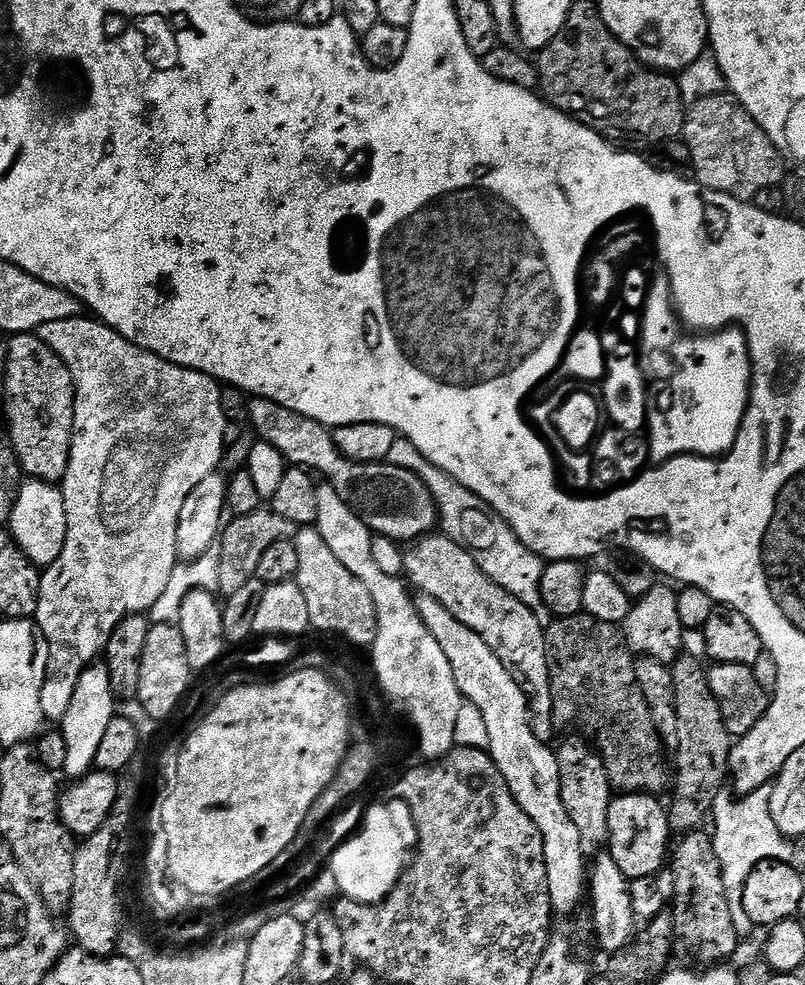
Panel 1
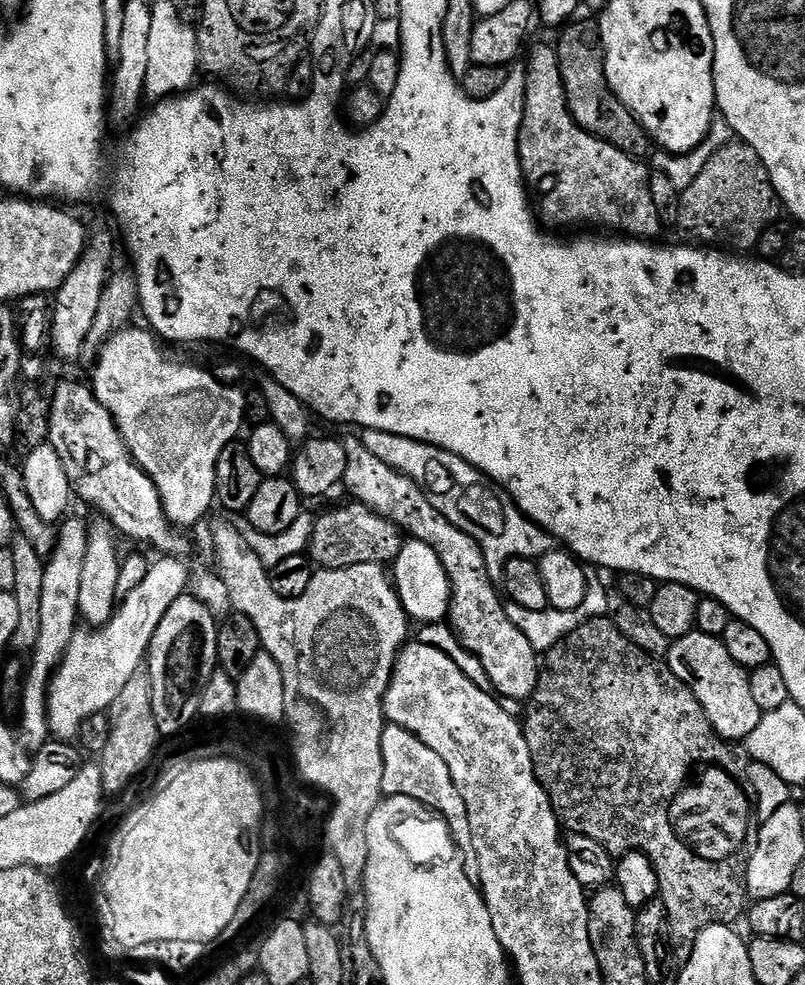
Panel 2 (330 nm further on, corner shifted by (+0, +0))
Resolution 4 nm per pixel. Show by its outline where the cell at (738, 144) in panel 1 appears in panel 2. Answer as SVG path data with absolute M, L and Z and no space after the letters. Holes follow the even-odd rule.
M731 142L718 149L689 188L682 192L679 216L680 228L692 239L689 241L748 254L766 229L781 219L782 205L766 166L762 166L762 158L754 154L749 144Z

